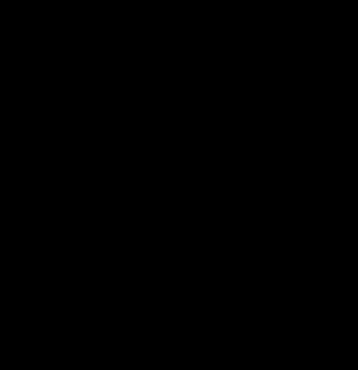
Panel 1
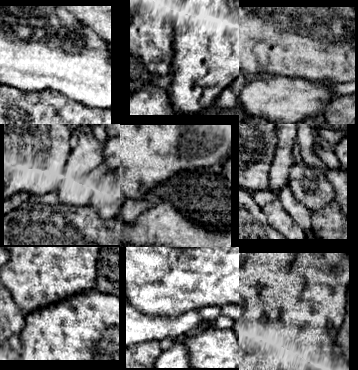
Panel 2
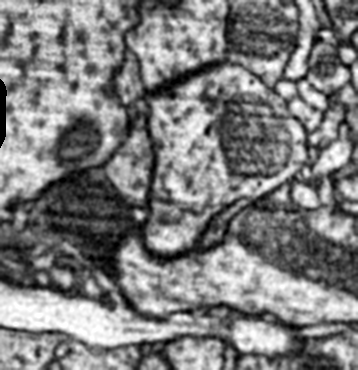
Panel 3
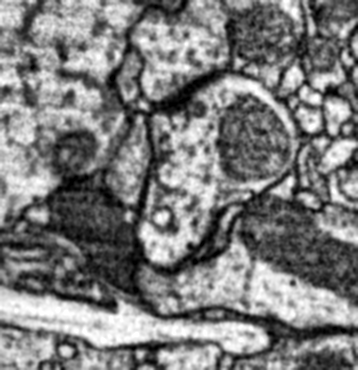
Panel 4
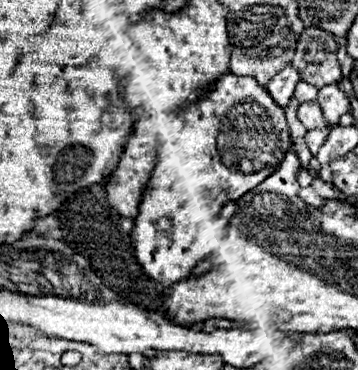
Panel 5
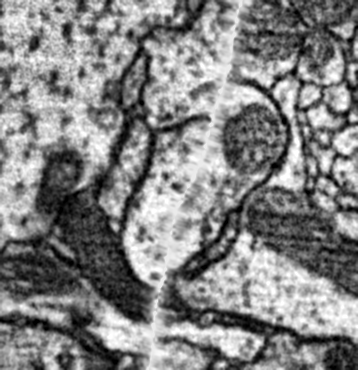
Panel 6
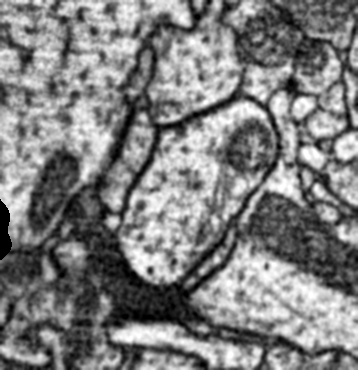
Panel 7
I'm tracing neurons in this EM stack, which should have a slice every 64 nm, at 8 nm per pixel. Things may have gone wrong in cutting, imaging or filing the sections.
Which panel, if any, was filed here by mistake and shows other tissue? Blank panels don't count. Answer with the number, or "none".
none

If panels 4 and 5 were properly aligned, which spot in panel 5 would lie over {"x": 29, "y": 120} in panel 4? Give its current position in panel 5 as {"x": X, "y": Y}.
{"x": 32, "y": 126}

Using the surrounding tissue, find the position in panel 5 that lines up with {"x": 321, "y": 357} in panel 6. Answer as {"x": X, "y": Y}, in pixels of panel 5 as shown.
{"x": 316, "y": 357}

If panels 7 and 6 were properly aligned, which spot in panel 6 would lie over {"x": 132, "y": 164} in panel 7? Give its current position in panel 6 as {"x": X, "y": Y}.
{"x": 130, "y": 170}

